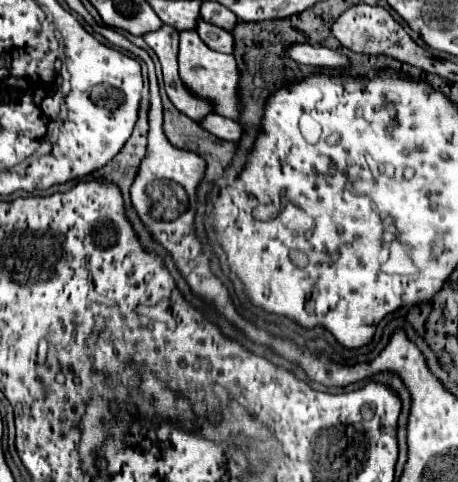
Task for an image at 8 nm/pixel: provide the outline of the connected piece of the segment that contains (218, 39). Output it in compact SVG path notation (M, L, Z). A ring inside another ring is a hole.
M204 20L198 22L196 30L206 46L210 46L212 50L224 52L224 54L232 54L232 34L228 30L214 26L214 24L208 24Z

